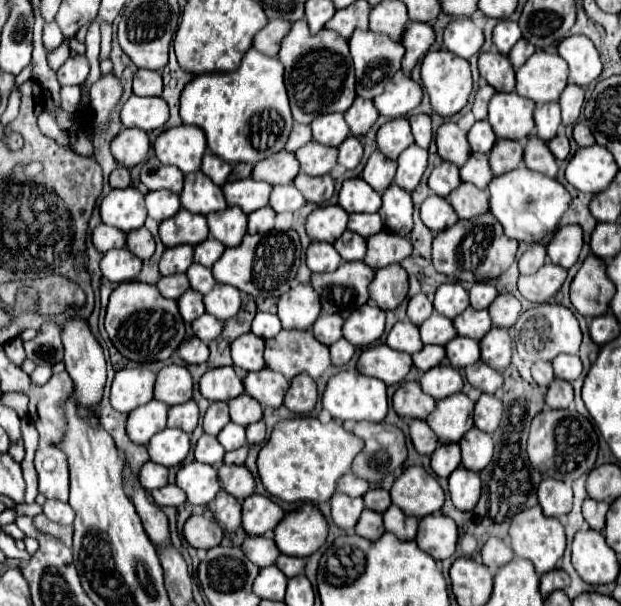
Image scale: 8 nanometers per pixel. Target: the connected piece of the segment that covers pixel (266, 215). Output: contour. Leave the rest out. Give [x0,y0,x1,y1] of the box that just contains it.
[249,207,275,233]

